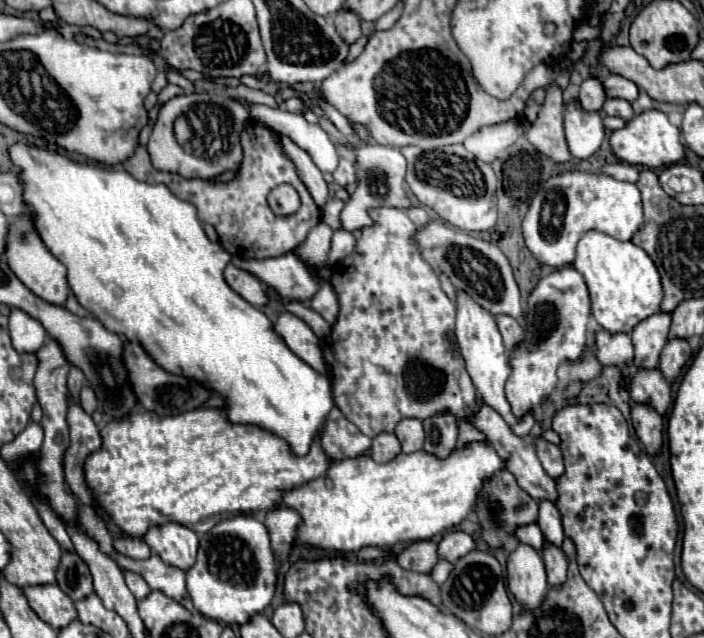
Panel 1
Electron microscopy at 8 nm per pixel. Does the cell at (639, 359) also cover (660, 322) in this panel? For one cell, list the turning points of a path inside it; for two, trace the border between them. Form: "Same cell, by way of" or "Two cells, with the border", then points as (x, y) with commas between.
Same cell, by way of (643, 336)

